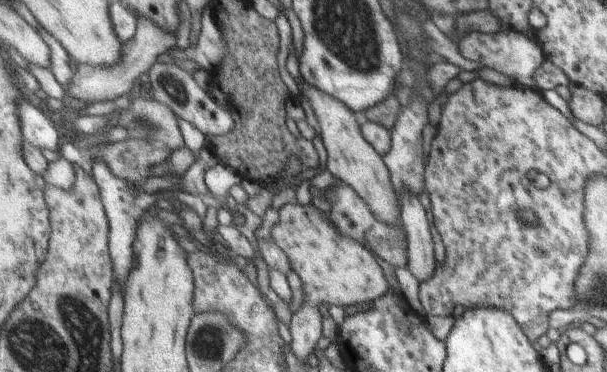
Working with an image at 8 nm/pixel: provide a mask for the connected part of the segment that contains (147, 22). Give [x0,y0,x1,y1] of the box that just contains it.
[65,17,176,105]

